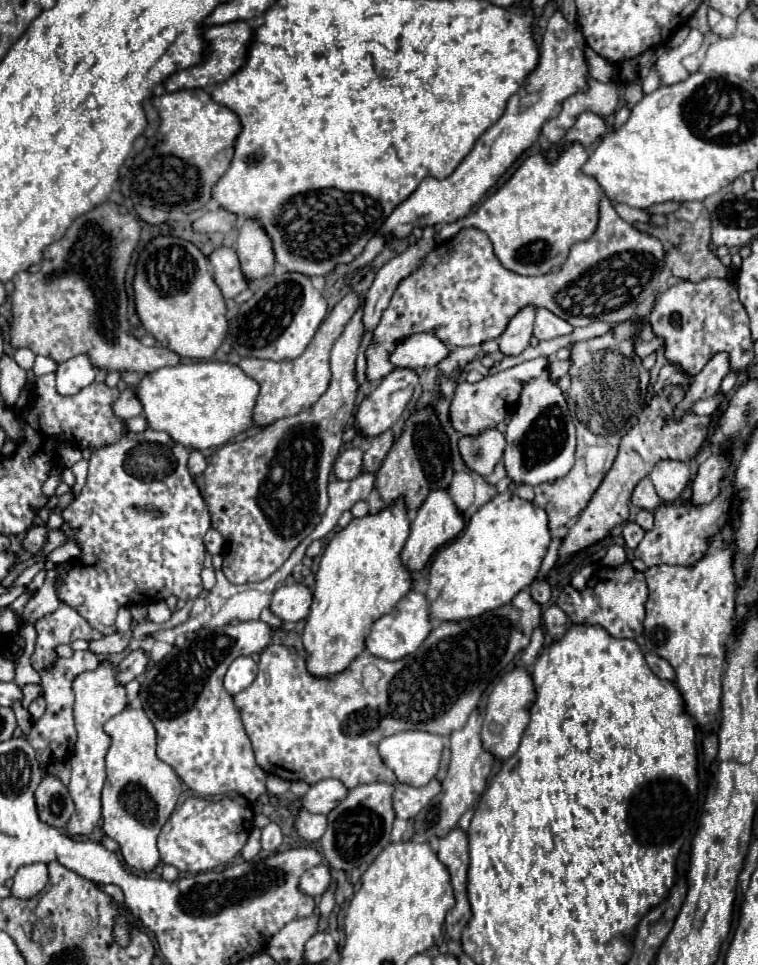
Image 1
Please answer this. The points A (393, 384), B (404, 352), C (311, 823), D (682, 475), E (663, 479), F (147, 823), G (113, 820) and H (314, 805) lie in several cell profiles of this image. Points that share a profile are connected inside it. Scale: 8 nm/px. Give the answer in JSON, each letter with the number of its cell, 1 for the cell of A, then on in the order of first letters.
{"A":1,"B":2,"C":3,"D":4,"E":4,"F":5,"G":5,"H":6}

